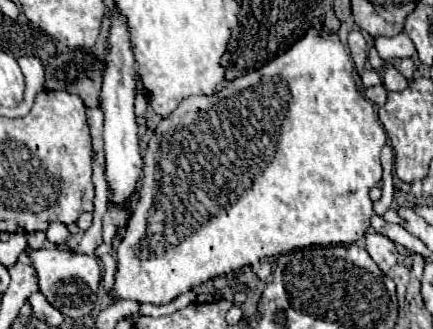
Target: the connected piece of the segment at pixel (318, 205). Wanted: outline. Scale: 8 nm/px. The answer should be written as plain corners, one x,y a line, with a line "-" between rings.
310,27
302,39
298,39
286,53
278,55
266,67
258,71
258,81
246,89
228,89
228,83
216,95
210,97
188,97
184,99
174,113
160,121
156,127
148,151
144,157
144,181
140,185
140,199
136,201
134,213
128,221
128,227
116,245
116,275
114,287
108,293
112,299
132,299
136,303
152,303
152,305
166,305
176,299
180,293
190,291
218,275
226,275
238,271
244,265
254,265
258,259
282,255
298,247
308,245
348,245
362,239
370,227
372,201
368,191
378,185
382,179
380,167
380,149
386,143
386,131
378,121
372,101
364,99
358,93
354,81
354,65
350,61
348,51
340,43
338,35
324,35
316,27

